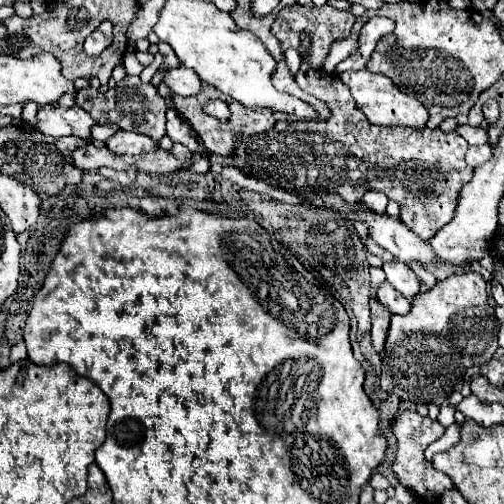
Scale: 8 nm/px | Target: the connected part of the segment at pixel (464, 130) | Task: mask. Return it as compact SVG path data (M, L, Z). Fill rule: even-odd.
M459 126L457 128L457 134L463 136L471 146L477 146L477 144L487 144L487 130L485 126Z

